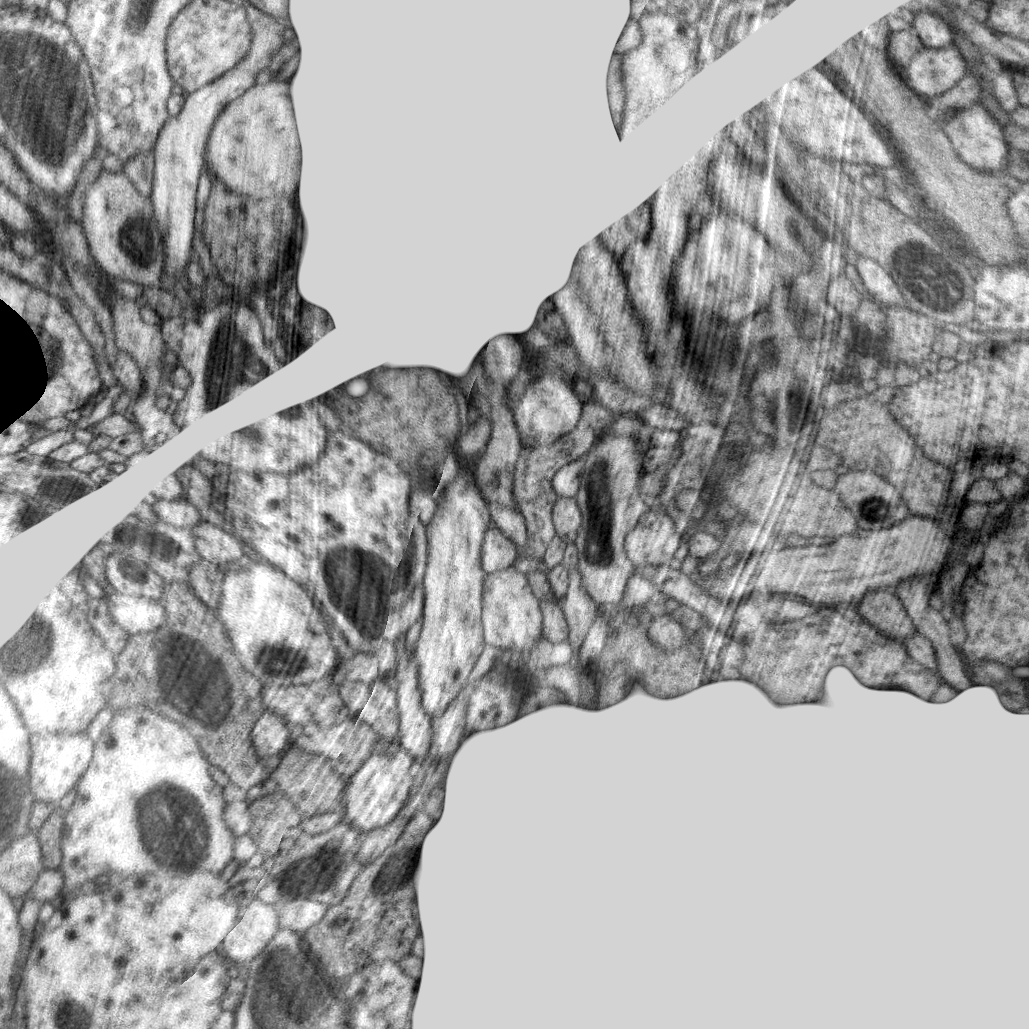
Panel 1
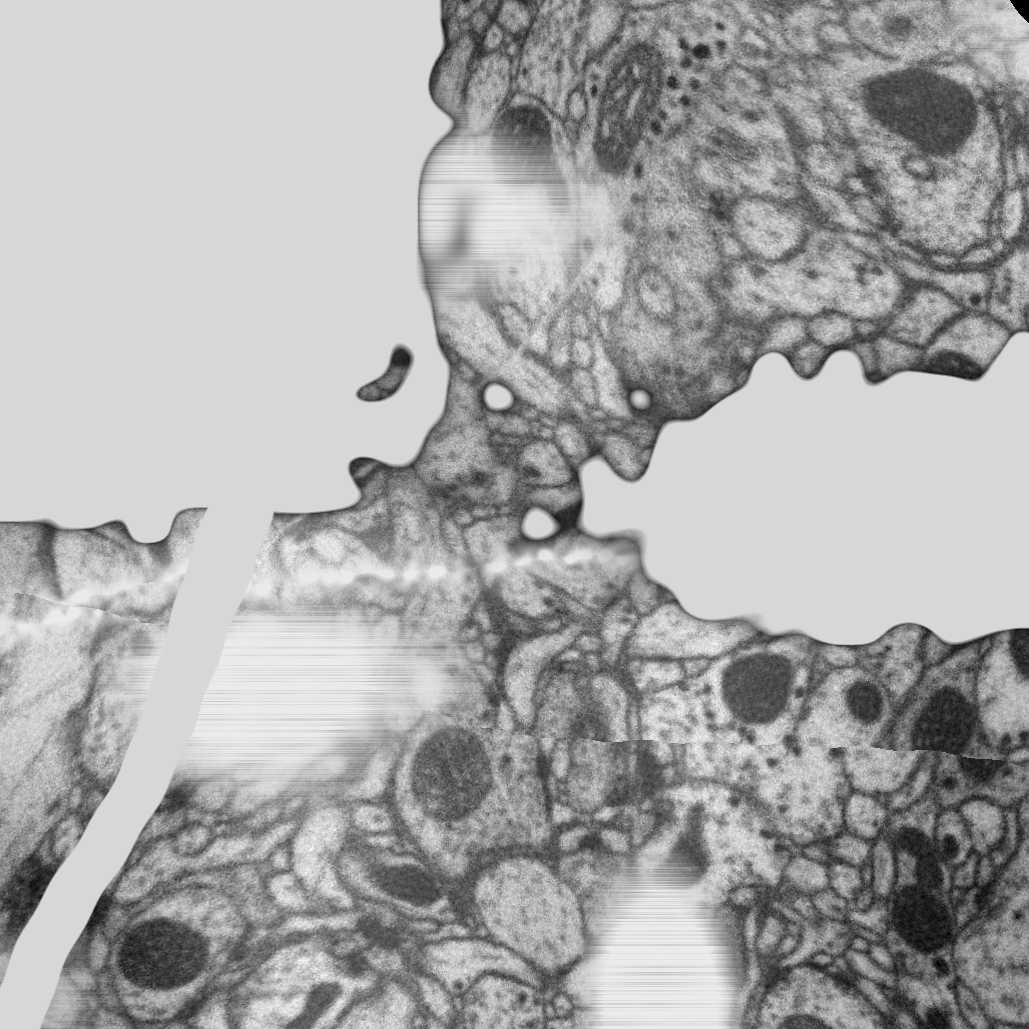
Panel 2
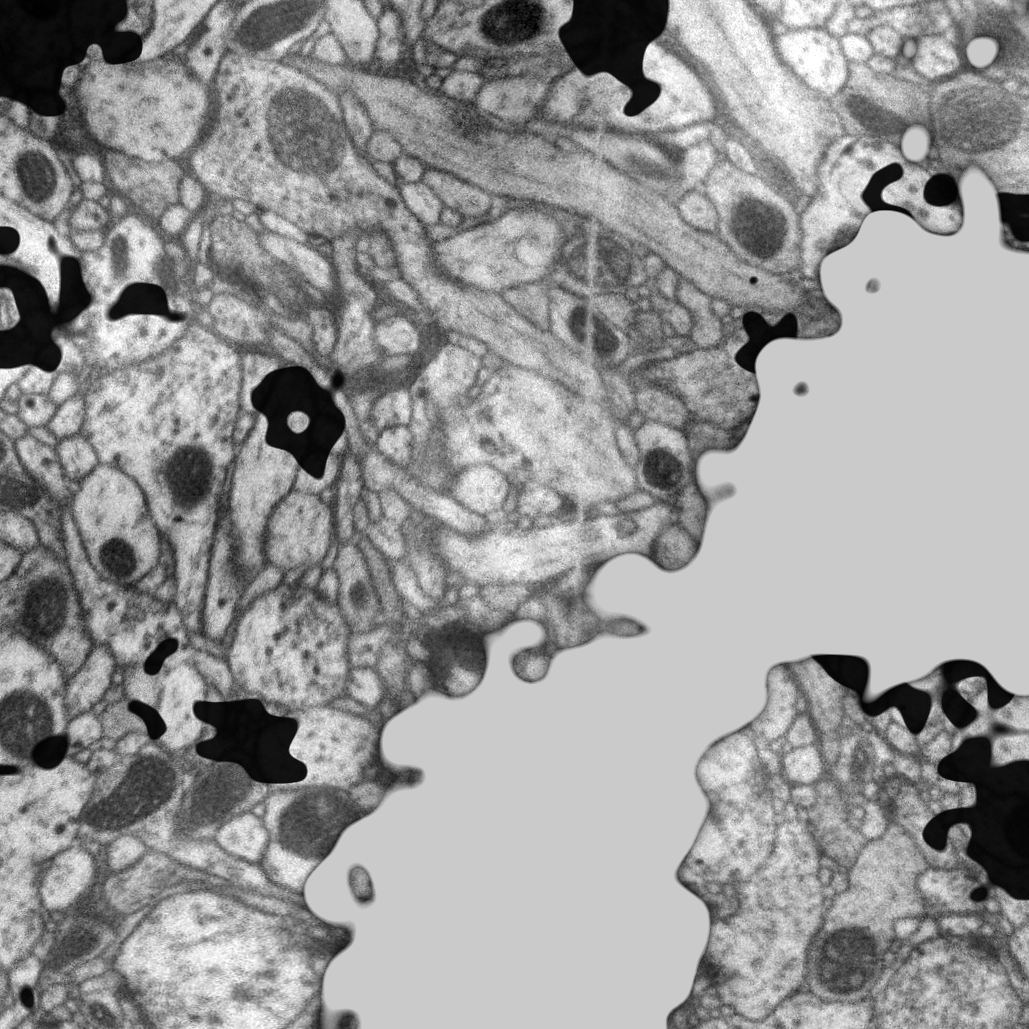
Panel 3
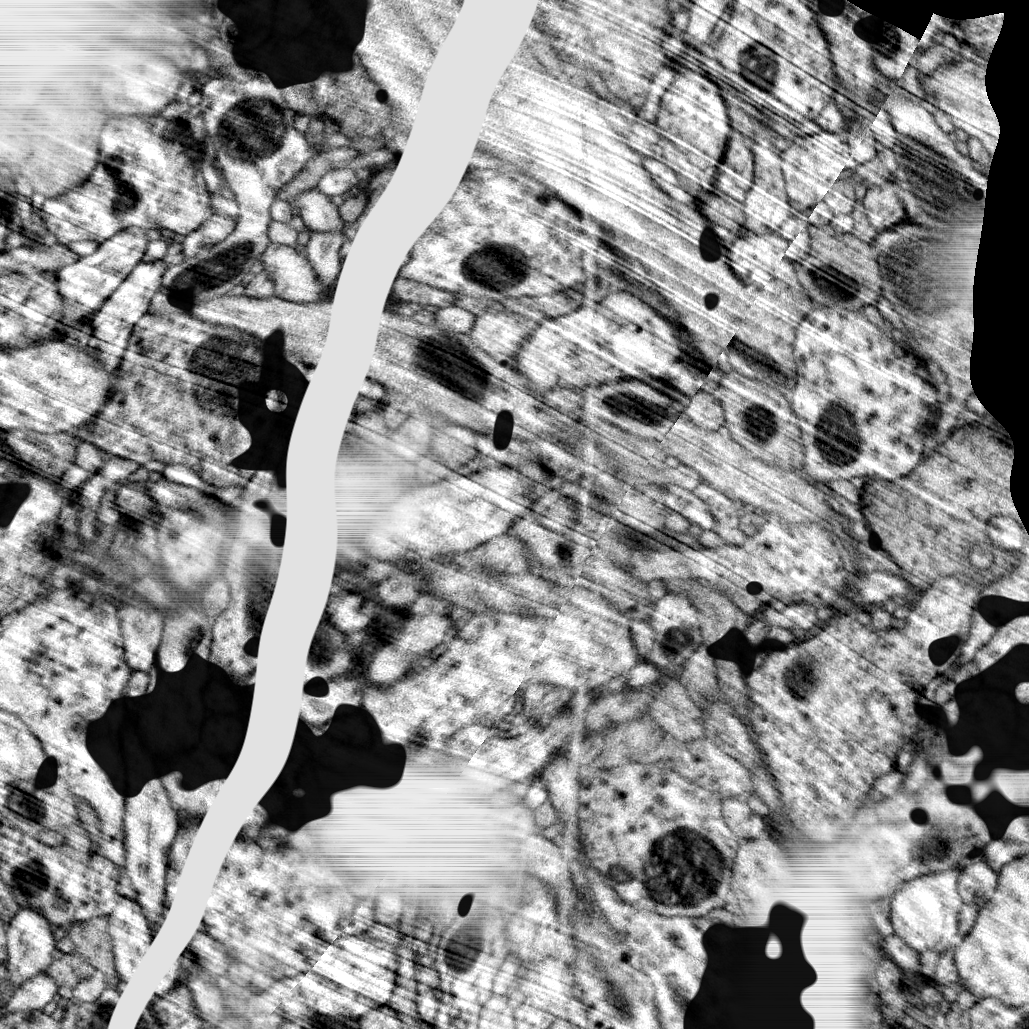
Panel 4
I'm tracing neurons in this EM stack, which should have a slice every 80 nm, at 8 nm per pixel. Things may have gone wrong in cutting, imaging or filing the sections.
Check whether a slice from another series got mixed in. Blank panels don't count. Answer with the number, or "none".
none

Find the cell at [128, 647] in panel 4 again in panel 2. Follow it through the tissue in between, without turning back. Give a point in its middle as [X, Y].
[647, 676]

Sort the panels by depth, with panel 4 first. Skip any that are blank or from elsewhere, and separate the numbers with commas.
4, 3, 2, 1

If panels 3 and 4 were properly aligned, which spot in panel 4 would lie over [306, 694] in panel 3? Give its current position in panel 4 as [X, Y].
[300, 957]

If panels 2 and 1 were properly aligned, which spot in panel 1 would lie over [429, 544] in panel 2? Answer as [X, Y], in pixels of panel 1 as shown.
[660, 388]

